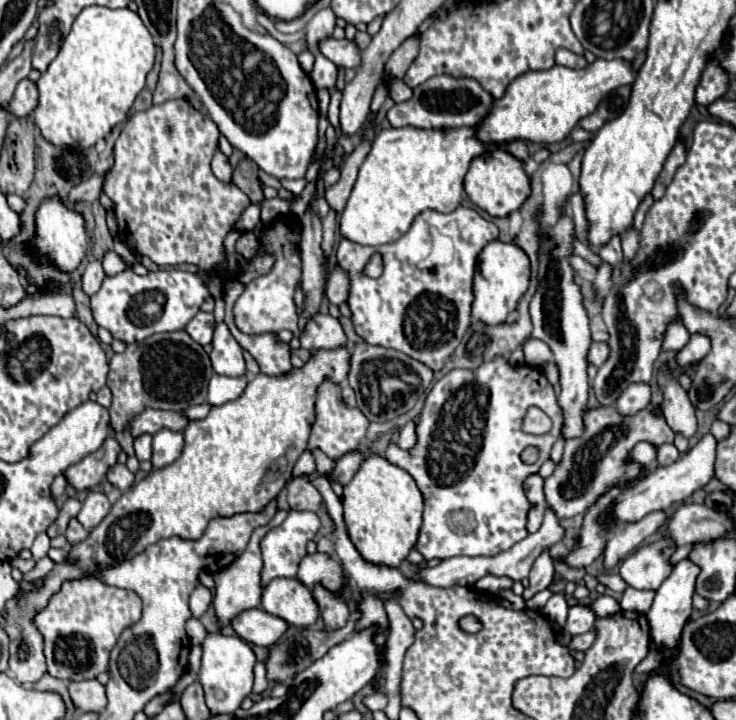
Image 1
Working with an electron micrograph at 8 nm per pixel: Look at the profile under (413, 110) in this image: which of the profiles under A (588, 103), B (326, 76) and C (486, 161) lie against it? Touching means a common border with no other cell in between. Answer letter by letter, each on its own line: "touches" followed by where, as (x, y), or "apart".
A: touches (485, 113)
B: apart
C: apart

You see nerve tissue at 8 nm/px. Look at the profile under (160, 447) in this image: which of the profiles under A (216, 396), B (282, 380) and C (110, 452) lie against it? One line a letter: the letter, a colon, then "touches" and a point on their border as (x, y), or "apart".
A: apart
B: touches (177, 457)
C: apart

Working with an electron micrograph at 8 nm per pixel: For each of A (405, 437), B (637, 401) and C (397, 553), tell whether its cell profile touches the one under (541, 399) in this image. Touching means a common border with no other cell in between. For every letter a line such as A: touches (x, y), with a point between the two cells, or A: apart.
A: touches (406, 448)
B: apart
C: touches (416, 487)

